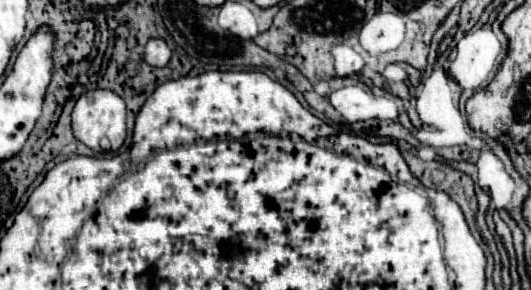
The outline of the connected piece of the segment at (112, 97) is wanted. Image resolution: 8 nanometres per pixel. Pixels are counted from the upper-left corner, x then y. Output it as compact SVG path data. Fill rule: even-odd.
M96 89L80 95L72 111L72 133L78 141L94 151L100 151L100 139L108 137L112 143L112 151L118 151L126 139L126 105L122 97L108 89Z

